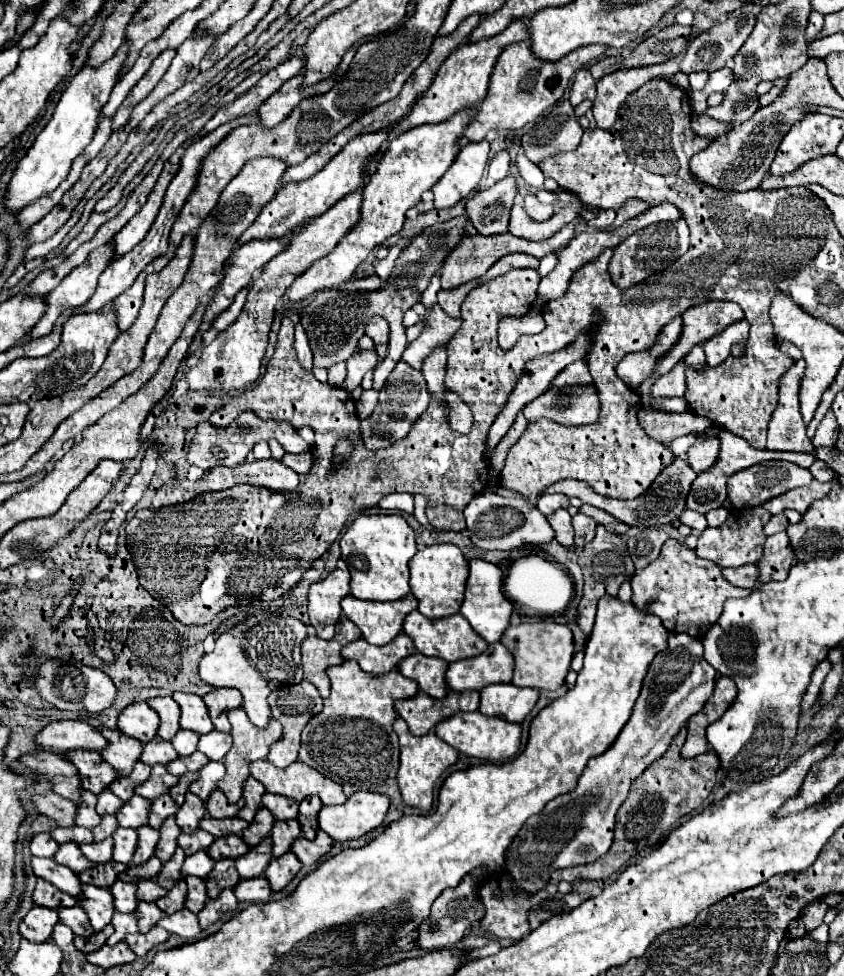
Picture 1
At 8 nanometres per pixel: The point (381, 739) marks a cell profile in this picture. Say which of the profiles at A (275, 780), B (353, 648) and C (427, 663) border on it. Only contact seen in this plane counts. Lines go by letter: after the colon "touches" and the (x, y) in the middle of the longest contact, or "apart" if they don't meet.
A: touches (319, 772)
B: touches (365, 670)
C: touches (409, 678)

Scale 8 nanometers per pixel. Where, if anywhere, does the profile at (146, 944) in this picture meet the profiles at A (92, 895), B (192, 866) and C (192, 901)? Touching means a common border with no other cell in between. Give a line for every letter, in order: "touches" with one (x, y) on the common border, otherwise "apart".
A: apart
B: apart
C: apart

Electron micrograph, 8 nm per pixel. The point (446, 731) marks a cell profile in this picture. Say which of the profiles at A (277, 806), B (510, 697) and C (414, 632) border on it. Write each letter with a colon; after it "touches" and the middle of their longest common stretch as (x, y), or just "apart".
A: apart
B: touches (498, 716)
C: apart

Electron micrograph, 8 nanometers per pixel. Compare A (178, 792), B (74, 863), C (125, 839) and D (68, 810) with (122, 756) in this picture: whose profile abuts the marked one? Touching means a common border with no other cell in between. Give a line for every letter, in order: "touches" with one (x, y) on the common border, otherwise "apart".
A: apart
B: apart
C: apart
D: apart

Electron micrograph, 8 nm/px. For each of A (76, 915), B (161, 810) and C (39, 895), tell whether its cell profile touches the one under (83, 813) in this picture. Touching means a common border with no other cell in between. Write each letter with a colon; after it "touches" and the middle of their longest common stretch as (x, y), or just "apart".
A: apart
B: apart
C: apart

